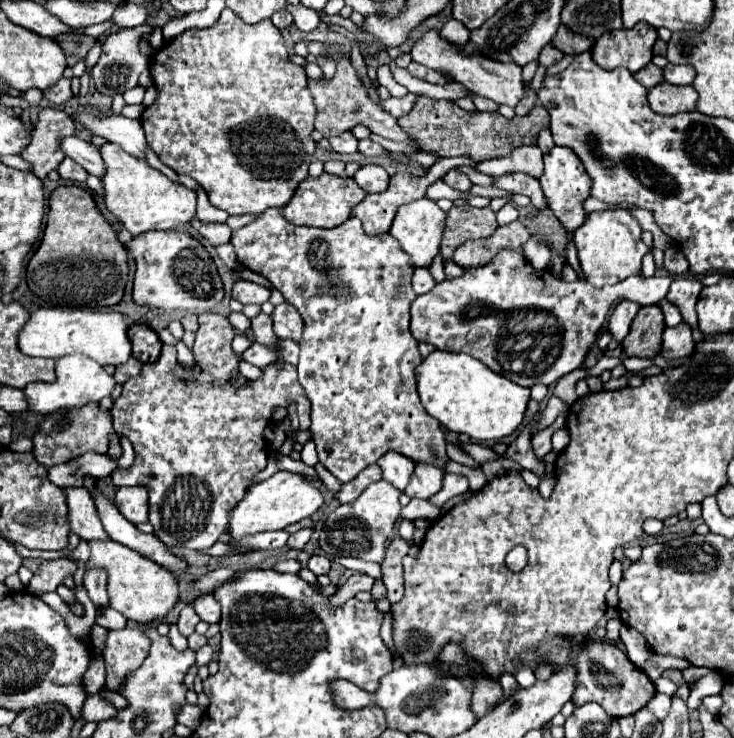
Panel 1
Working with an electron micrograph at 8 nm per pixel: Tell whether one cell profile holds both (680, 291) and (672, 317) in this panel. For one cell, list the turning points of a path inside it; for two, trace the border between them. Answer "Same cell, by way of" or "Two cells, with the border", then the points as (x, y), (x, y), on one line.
Two cells, with the border (666, 298), (671, 303), (673, 303), (675, 307), (679, 308), (680, 314), (683, 318), (683, 322)

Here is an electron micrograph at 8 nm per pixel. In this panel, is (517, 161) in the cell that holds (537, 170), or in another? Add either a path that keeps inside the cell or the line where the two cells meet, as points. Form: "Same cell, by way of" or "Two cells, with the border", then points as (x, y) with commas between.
Same cell, by way of (527, 166)

